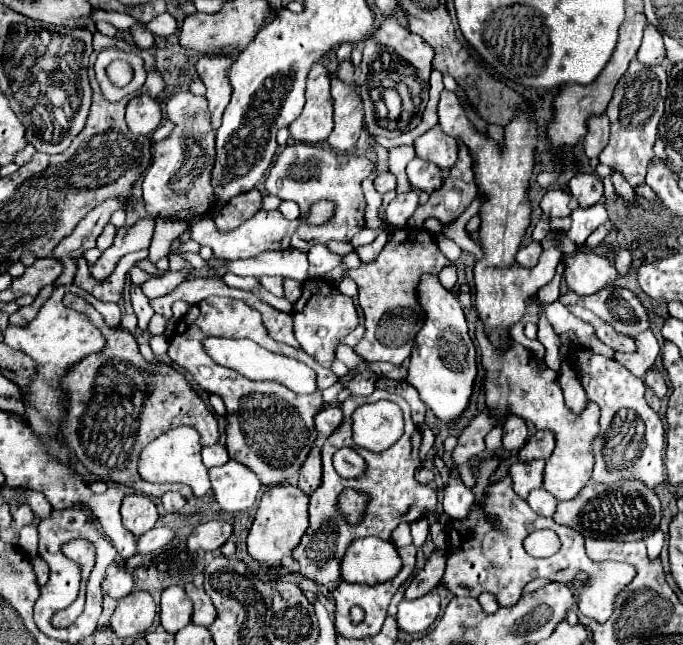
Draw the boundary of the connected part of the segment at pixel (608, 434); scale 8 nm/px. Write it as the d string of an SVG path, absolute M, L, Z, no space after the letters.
M572 349L568 351L566 361L582 373L580 385L584 387L588 399L600 407L600 431L592 441L596 459L592 481L612 485L620 479L640 479L640 483L654 489L666 485L662 453L666 443L666 429L644 399L646 385L642 379L634 376L616 359L596 355L590 349Z

